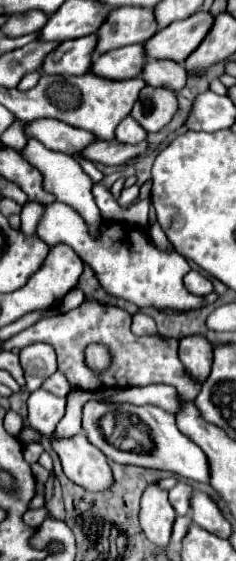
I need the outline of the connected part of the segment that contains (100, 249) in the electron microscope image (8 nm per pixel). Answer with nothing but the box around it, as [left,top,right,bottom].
[37,202,218,310]

